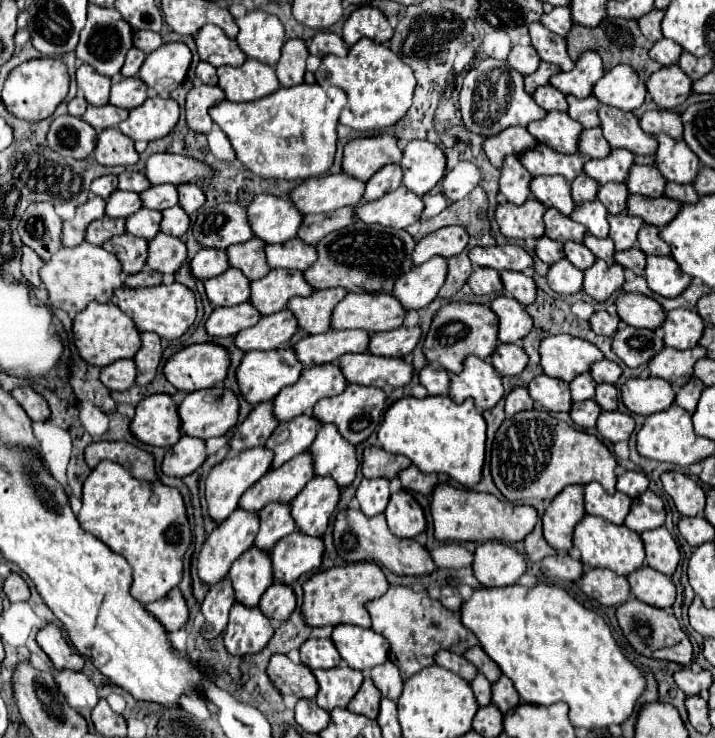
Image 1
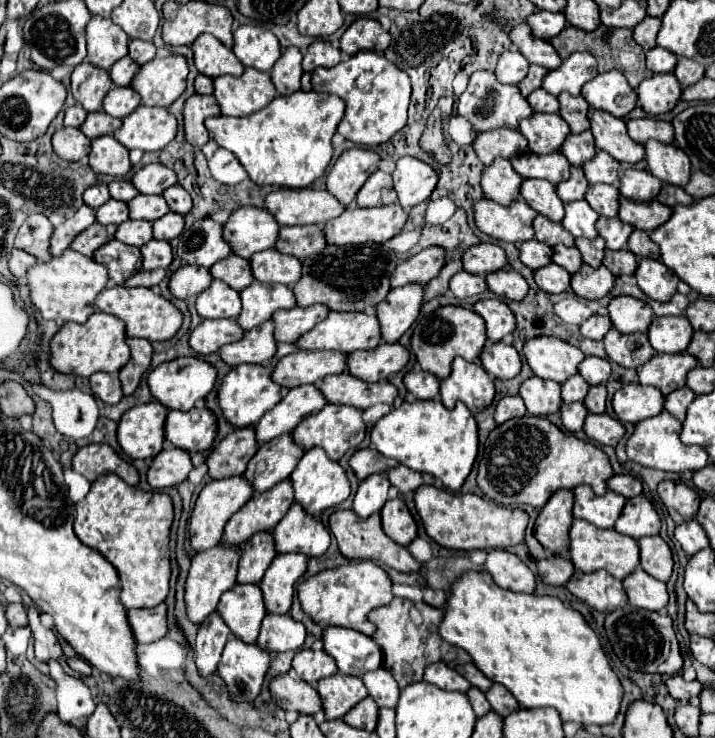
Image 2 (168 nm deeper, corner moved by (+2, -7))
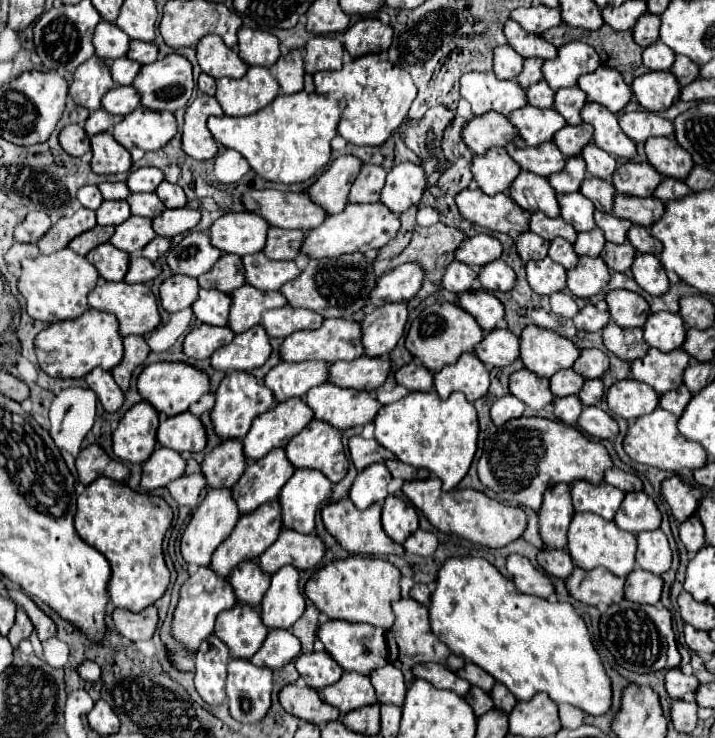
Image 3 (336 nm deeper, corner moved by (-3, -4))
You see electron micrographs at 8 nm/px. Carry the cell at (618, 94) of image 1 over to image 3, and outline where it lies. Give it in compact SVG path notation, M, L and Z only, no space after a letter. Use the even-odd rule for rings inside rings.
M603 65L597 71L583 75L577 85L587 93L589 101L601 103L613 113L623 111L633 97L631 87L623 81L621 73L617 69L603 67Z

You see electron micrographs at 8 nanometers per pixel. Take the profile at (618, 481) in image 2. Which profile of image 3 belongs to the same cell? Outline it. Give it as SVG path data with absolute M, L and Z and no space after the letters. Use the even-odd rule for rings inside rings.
M613 467L613 469L609 469L609 471L605 473L605 483L613 485L613 487L625 491L625 493L627 493L627 491L641 491L641 489L643 489L643 481L641 481L637 475L625 473L625 471L617 469L617 467Z

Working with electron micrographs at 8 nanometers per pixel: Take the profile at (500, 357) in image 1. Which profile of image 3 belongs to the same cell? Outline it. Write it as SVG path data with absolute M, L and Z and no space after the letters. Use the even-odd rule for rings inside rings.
M493 329L475 347L475 355L489 367L507 367L519 359L519 337L509 329Z

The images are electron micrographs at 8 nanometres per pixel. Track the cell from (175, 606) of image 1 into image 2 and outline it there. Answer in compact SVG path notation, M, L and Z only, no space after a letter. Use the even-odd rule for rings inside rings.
M166 604L128 610L128 622L138 644L160 640L162 636L166 636Z

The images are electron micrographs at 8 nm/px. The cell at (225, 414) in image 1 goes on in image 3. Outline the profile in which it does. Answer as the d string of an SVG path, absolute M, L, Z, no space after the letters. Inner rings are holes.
M191 411L167 417L157 429L157 441L163 447L183 451L203 451L207 445L205 425Z

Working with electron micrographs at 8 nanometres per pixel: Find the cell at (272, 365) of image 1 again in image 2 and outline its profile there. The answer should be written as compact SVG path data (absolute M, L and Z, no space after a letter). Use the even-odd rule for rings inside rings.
M242 364L238 368L232 368L218 388L218 404L224 414L224 420L236 428L256 426L262 414L274 408L280 400L282 400L282 388L276 382L272 382L270 370L266 366Z

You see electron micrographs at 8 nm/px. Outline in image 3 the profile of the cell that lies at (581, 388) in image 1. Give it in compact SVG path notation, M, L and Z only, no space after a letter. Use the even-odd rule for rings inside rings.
M561 369L549 379L549 383L555 397L567 397L567 395L579 395L579 389L583 387L585 379L573 369Z

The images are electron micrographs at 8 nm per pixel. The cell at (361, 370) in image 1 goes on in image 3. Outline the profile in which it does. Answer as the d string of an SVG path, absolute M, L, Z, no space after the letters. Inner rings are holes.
M331 381L309 389L305 401L313 409L315 419L323 419L337 429L371 423L383 407L369 391L339 387Z

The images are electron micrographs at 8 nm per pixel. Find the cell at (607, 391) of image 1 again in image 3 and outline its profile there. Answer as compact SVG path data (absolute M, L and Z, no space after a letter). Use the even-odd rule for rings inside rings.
M587 379L579 393L579 399L583 401L583 405L599 405L599 401L603 399L603 393L605 393L605 387L601 379Z

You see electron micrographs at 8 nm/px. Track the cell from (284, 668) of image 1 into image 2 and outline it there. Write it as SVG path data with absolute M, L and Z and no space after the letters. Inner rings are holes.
M288 674L276 676L270 682L272 700L282 710L296 710L298 714L316 714L322 710L322 700L318 692L304 680L294 680Z

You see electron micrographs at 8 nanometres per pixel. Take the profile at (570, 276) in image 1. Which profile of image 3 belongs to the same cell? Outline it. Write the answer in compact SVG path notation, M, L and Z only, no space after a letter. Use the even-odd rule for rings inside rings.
M549 257L541 261L527 261L527 281L539 295L551 295L567 287L567 269Z

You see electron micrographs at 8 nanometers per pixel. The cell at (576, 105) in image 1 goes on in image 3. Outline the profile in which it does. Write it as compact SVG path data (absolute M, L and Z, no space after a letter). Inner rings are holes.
M575 85L575 87L567 87L567 89L559 89L555 93L555 111L559 111L567 125L579 125L583 123L581 119L581 109L587 103L585 93Z

